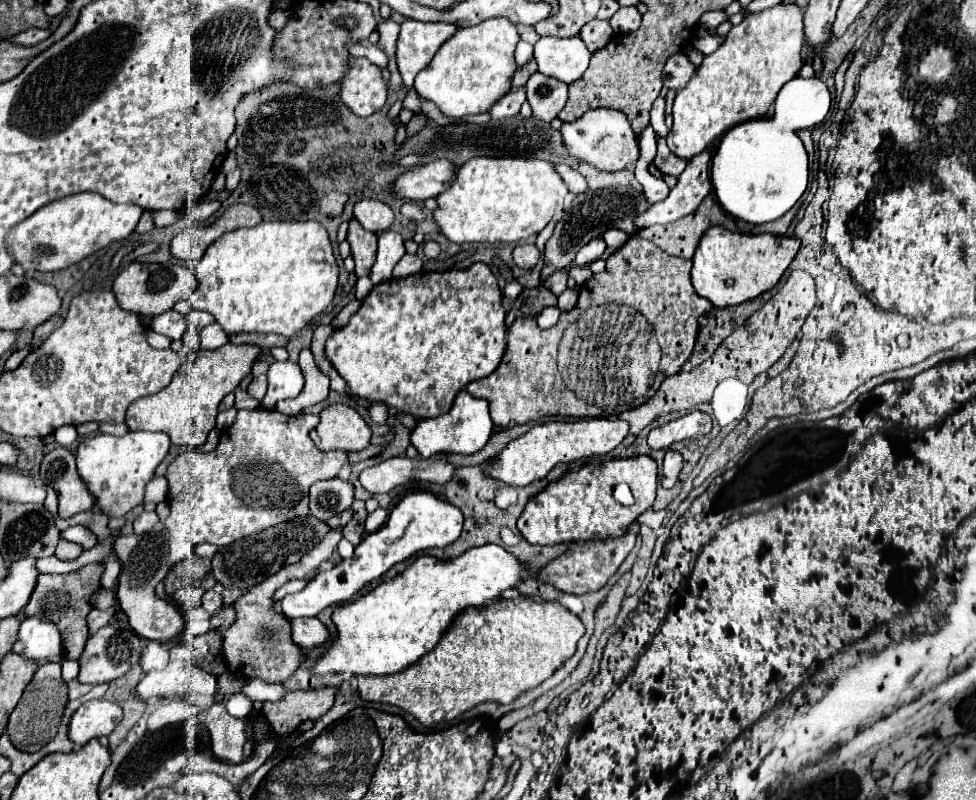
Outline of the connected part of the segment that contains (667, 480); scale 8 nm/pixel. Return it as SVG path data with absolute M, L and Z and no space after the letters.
M667 451L665 453L665 463L663 463L663 479L661 479L661 485L665 489L671 489L675 483L677 483L677 477L681 473L681 467L683 467L683 457L679 451Z

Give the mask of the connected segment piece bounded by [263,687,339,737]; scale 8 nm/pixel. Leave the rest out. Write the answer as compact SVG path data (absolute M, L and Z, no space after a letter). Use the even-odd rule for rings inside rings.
M321 687L311 691L289 691L277 703L263 703L263 715L273 725L275 735L289 735L299 723L323 717L335 703L337 687Z

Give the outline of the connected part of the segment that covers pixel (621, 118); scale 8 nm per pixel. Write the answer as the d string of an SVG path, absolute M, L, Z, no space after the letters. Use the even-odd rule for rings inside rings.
M609 107L591 109L583 113L579 119L575 119L573 123L563 123L561 135L567 145L567 151L573 157L579 157L581 161L595 165L601 171L621 171L629 163L637 163L641 153L639 139L633 133L627 117L621 111L609 109Z

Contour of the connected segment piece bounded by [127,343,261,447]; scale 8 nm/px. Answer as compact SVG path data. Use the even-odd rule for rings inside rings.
M225 343L213 351L197 351L173 375L173 381L155 395L135 401L127 409L127 425L133 431L163 431L171 437L173 445L199 447L205 443L209 431L215 427L219 403L227 393L233 393L243 377L251 373L253 363L259 359L259 345Z

